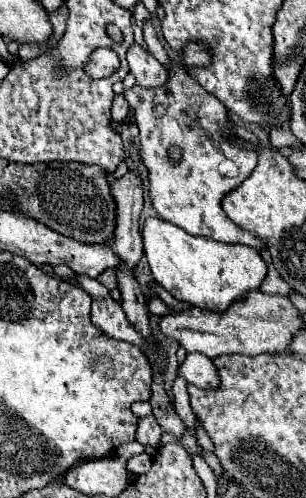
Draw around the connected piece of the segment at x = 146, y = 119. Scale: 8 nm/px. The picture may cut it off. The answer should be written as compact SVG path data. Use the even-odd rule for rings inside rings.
M174 62L170 66L170 78L162 88L144 90L134 86L124 92L124 98L134 110L134 118L140 128L140 156L148 168L154 210L164 220L194 236L264 250L266 244L254 232L238 228L222 210L222 198L230 190L238 188L258 162L258 154L254 150L238 148L226 140L226 136L232 136L228 130L230 118L226 106L200 88L200 84L196 84L194 78ZM172 146L180 148L180 162L174 162L174 158L168 156Z

